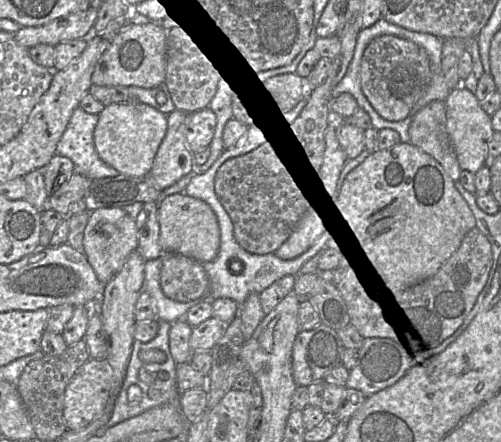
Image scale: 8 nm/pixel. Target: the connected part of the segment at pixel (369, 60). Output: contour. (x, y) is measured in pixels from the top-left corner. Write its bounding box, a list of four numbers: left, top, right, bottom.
[360,35,432,121]

